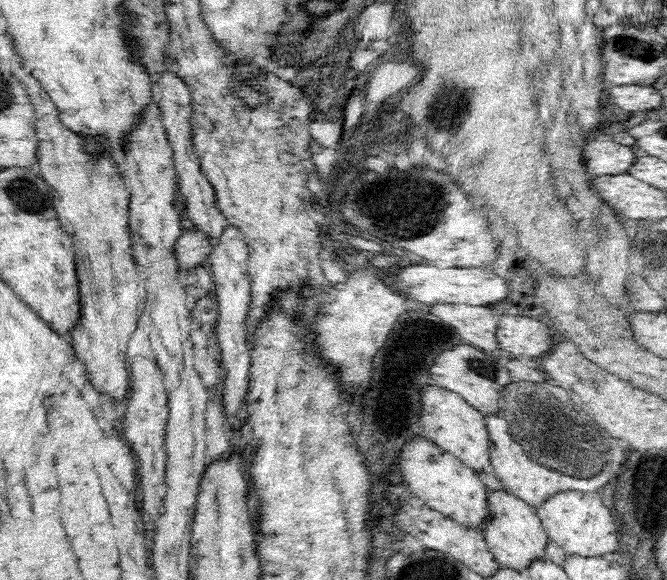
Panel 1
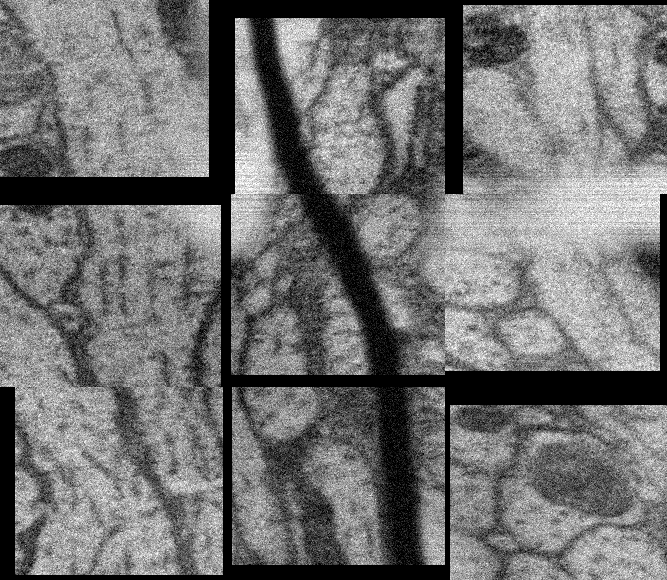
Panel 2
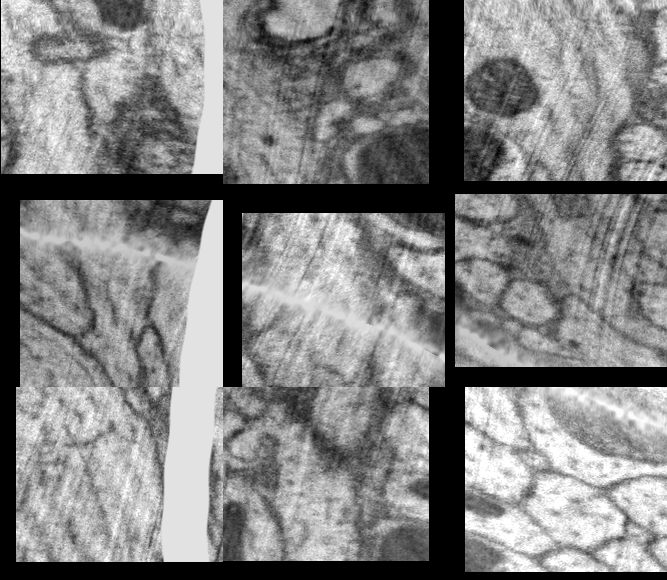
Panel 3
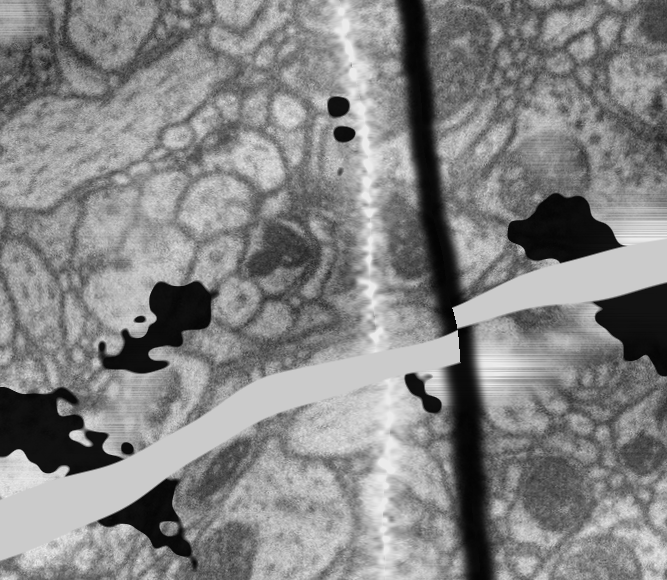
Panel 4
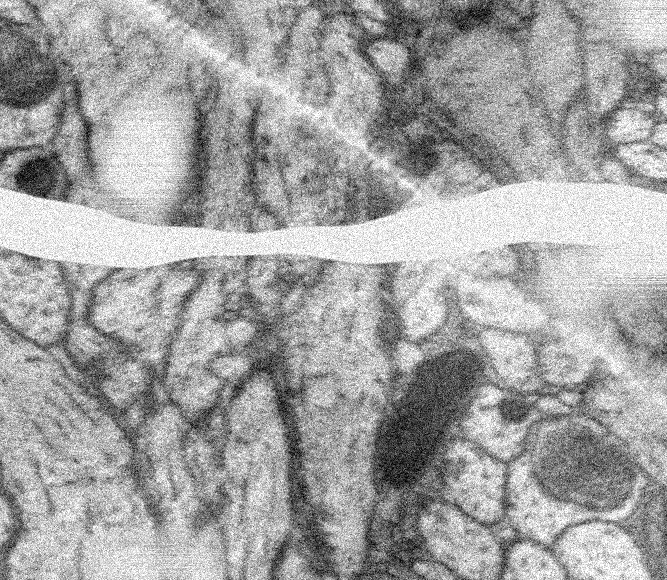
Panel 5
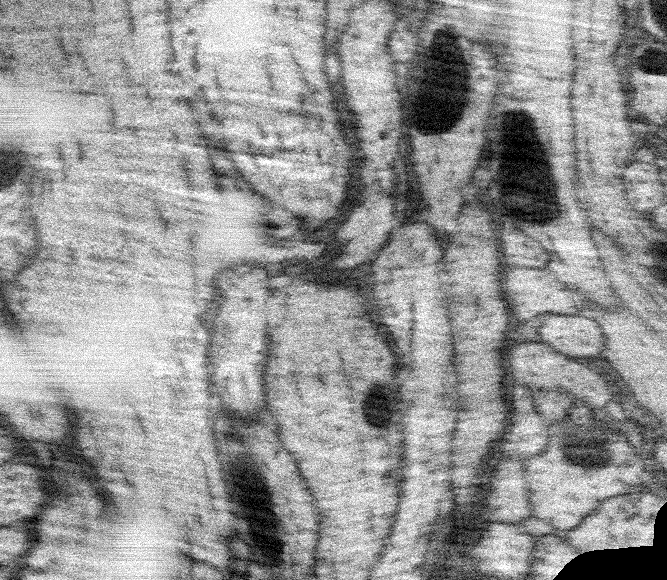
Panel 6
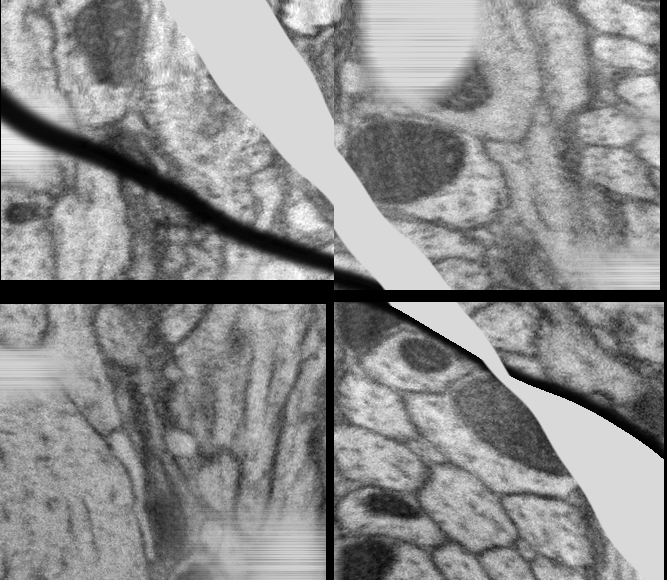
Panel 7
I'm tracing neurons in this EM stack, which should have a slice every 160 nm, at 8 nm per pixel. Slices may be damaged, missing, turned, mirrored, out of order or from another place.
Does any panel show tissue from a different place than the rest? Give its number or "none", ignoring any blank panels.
4

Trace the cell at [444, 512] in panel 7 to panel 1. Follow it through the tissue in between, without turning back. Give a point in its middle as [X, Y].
[516, 535]

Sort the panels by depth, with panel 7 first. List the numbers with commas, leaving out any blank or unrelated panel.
7, 3, 1, 5, 2, 6

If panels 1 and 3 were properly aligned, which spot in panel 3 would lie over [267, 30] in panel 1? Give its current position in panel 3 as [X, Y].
[267, 2]

